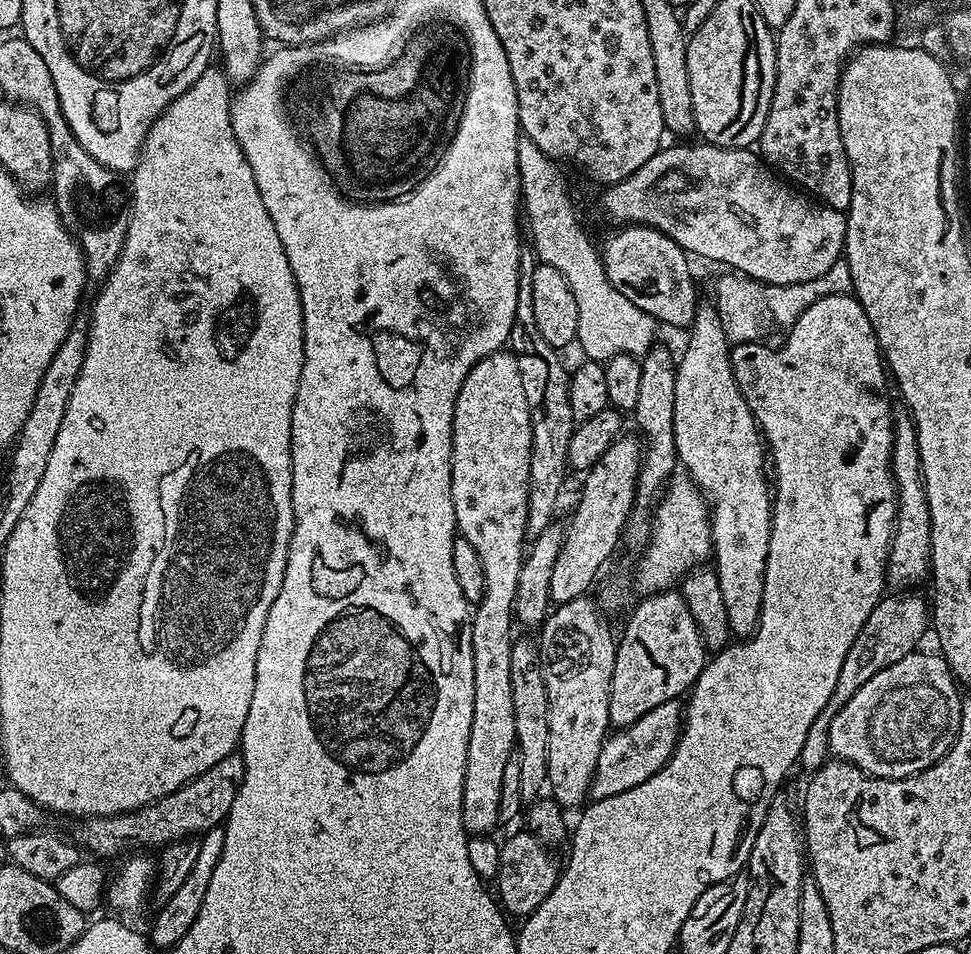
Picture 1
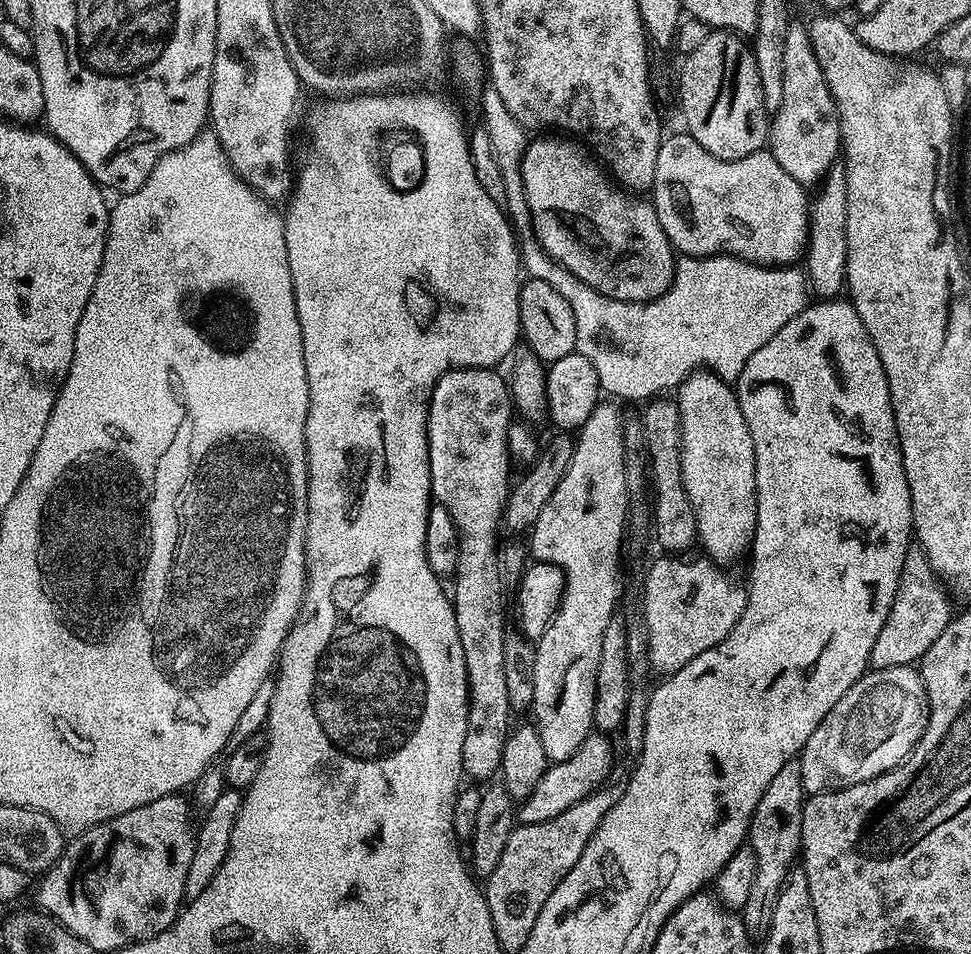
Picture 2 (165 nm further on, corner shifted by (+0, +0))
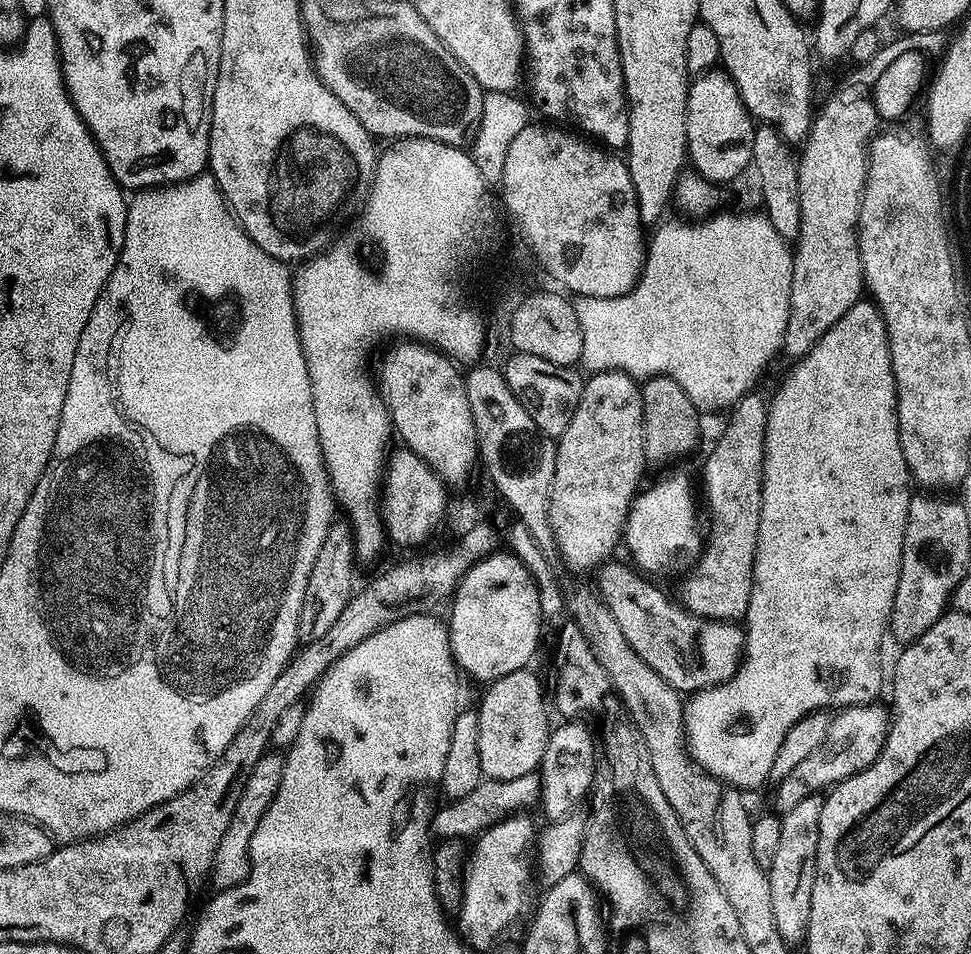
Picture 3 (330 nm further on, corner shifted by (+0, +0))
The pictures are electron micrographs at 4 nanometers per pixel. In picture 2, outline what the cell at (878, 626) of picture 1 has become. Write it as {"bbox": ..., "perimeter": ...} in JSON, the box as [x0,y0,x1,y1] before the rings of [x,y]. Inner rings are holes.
{"bbox":[869,546,954,668],"perimeter":[[[918,546],[909,547],[906,562],[902,562],[902,574],[898,578],[898,590],[890,606],[890,614],[874,638],[874,650],[870,650],[869,665],[872,668],[915,665],[934,646],[938,634],[946,630],[954,615],[950,593],[930,566],[926,554]]]}

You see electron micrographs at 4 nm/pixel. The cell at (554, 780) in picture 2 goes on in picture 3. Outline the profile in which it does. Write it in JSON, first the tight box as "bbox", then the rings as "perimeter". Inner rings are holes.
{"bbox":[432,773,540,838],"perimeter":[[[540,773],[522,774],[522,778],[510,778],[509,780],[481,780],[479,786],[466,794],[466,798],[445,803],[435,809],[432,818],[432,832],[440,838],[459,836],[461,838],[475,838],[480,833],[492,828],[500,820],[507,820],[526,809],[537,807],[540,804]]]}

